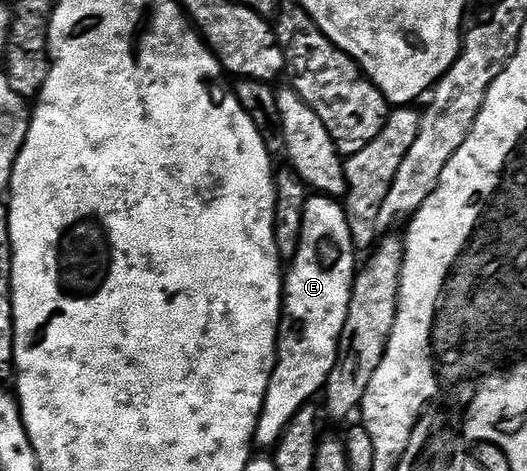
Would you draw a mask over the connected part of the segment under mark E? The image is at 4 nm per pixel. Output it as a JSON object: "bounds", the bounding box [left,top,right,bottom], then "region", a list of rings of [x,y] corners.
{"bounds":[253,194,359,448],"region":[[[310,194],[303,209],[299,249],[288,264],[283,279],[283,314],[277,334],[277,364],[269,374],[267,397],[253,434],[258,448],[276,448],[287,425],[301,407],[320,396],[331,369],[337,364],[339,337],[351,305],[353,279],[359,270],[359,255],[351,241],[344,206],[338,200]]]}

